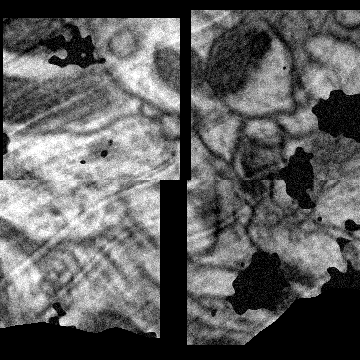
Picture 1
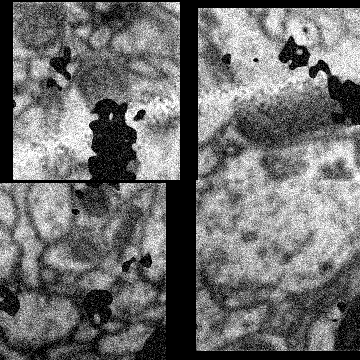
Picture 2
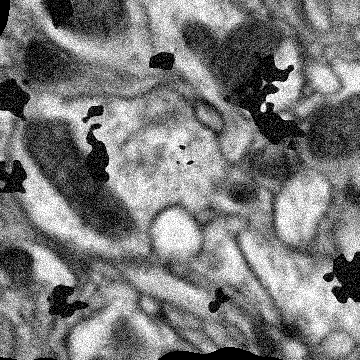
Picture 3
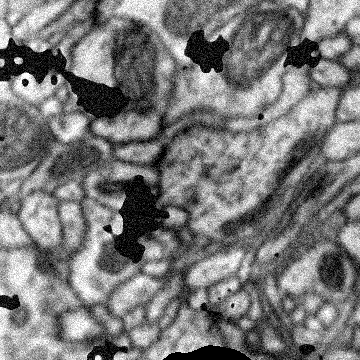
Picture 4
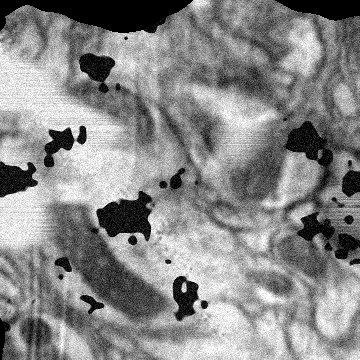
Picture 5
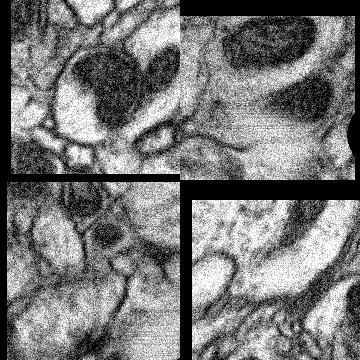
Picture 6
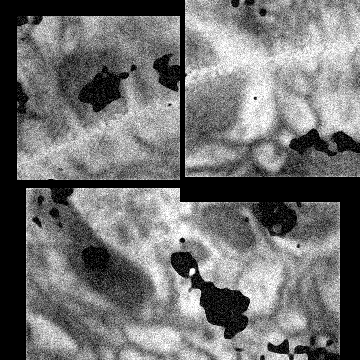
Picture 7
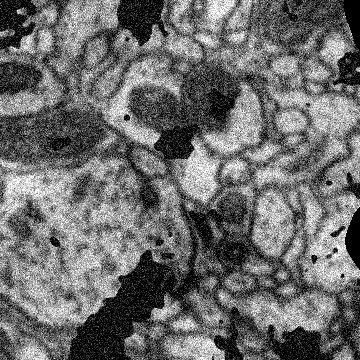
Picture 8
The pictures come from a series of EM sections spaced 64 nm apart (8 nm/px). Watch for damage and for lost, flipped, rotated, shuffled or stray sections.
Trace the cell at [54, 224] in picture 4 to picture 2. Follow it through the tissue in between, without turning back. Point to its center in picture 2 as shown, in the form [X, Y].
[50, 197]

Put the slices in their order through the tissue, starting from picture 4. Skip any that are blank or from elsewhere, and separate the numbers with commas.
4, 7, 5, 3, 6, 1, 8, 2

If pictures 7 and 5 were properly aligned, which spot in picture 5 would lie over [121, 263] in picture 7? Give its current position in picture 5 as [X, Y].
[131, 281]

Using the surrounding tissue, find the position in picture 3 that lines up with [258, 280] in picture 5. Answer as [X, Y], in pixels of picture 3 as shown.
[218, 188]

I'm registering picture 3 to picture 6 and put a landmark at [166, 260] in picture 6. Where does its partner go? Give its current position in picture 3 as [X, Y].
[201, 228]

